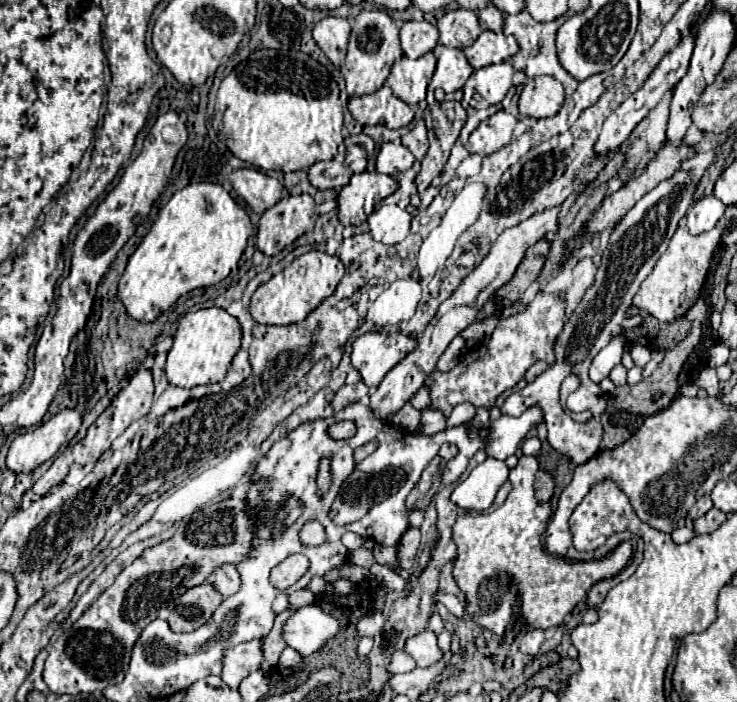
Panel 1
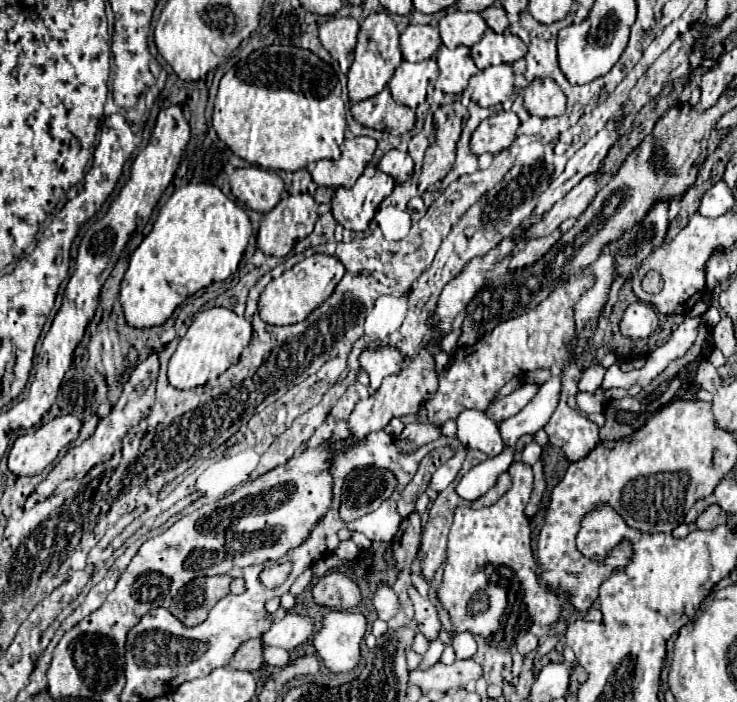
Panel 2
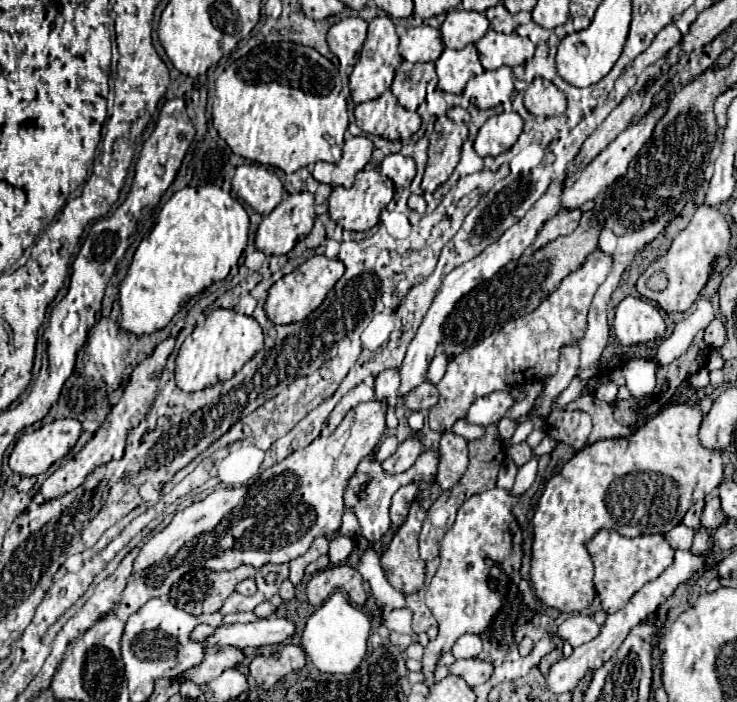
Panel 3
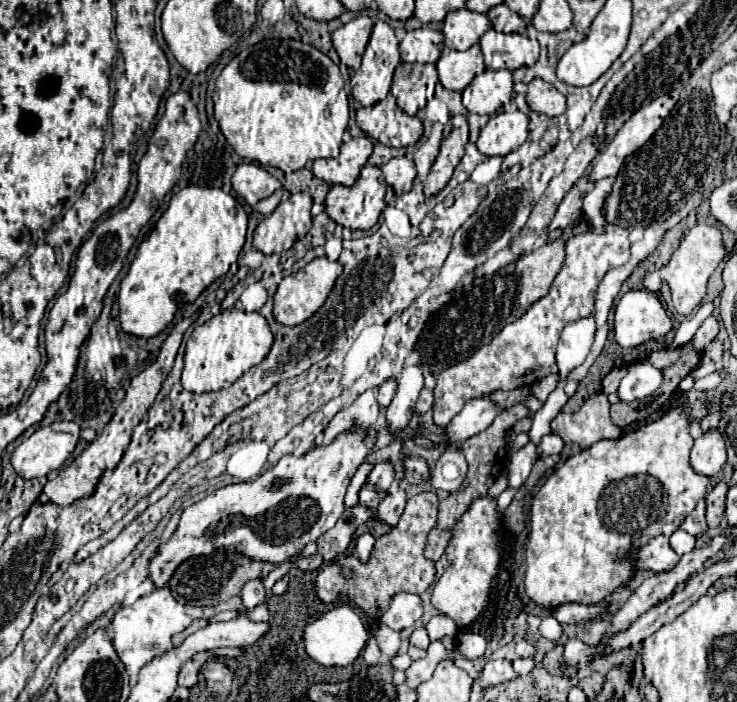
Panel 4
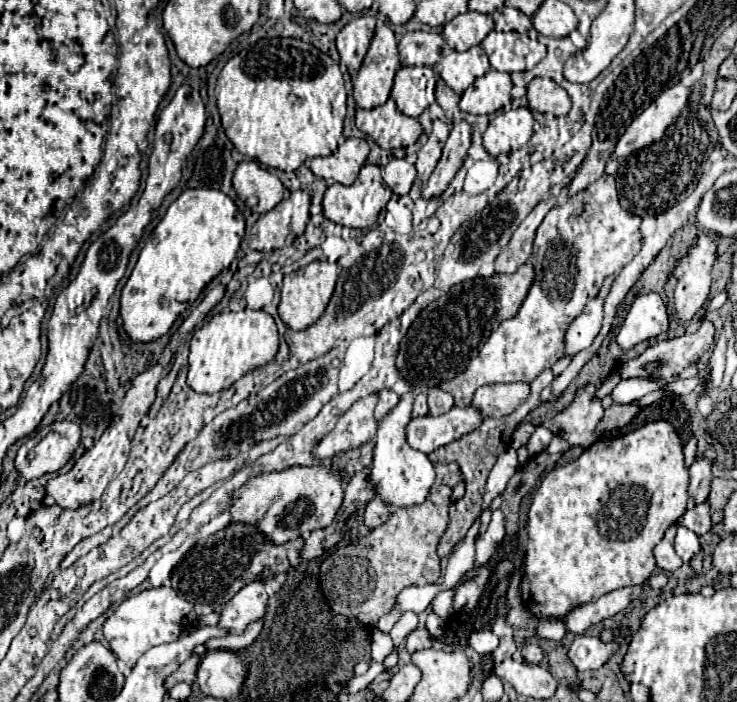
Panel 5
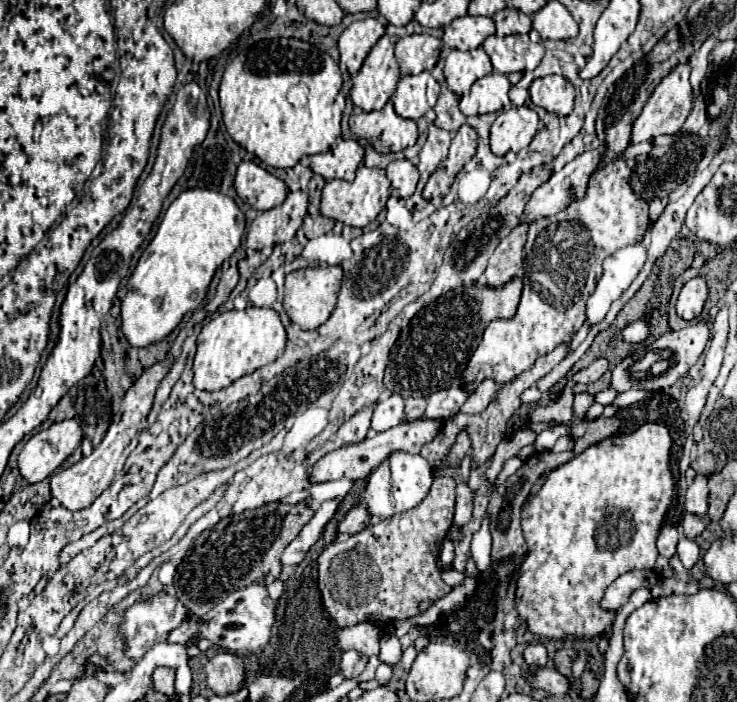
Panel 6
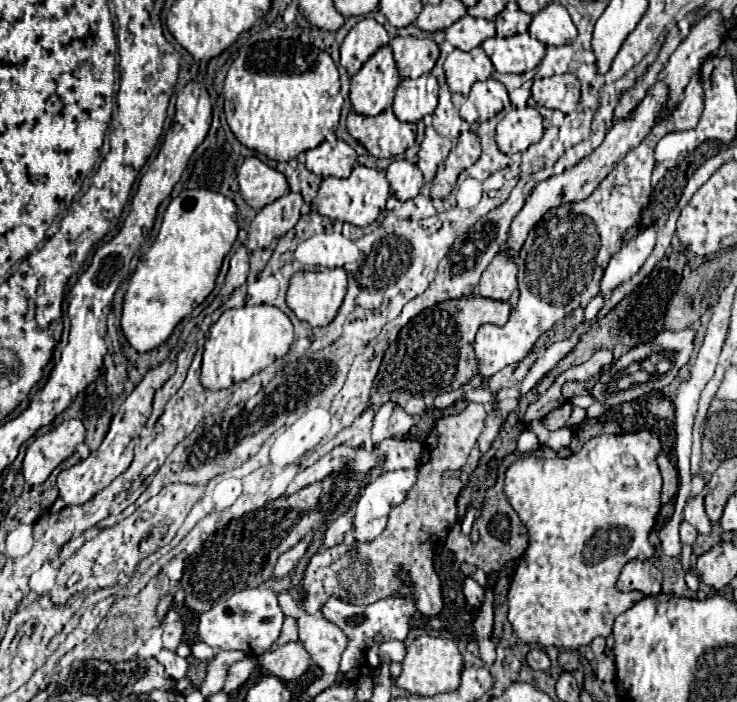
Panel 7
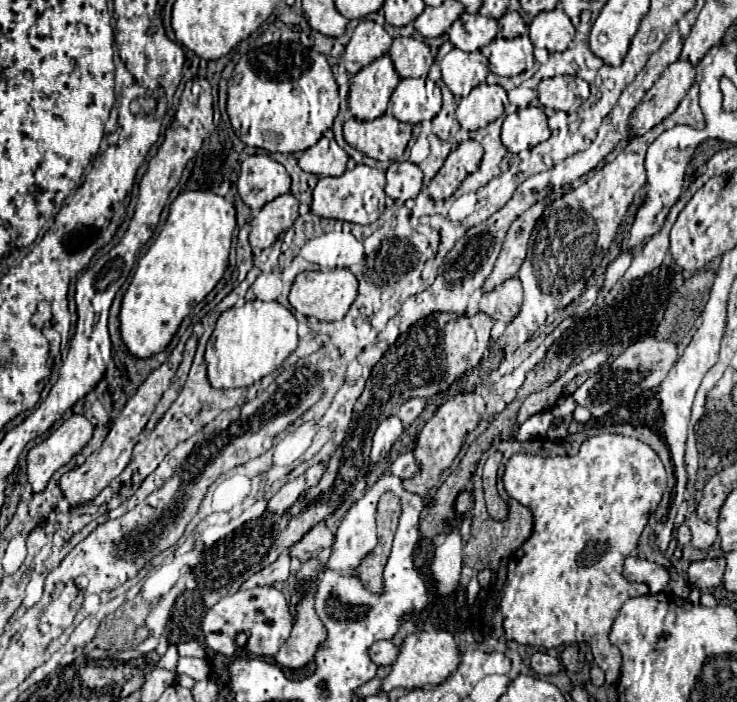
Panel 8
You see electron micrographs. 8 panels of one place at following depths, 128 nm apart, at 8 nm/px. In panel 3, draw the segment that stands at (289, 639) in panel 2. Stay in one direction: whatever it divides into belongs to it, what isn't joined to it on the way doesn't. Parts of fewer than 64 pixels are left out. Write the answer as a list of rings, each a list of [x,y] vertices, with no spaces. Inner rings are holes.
[[[260,618],[254,622],[246,622],[246,624],[222,624],[218,626],[208,638],[204,638],[200,644],[202,648],[208,646],[234,646],[234,648],[260,648],[260,646],[274,646],[274,644],[282,644],[286,642],[286,638],[290,638],[294,634],[294,626],[290,620],[286,618]]]

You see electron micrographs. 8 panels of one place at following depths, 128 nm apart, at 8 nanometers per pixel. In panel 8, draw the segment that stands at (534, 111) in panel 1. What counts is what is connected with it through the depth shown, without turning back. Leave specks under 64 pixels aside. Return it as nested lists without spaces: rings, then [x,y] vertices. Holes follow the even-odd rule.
[[[554,76],[538,84],[538,100],[544,108],[574,112],[590,96],[590,86],[578,76]]]

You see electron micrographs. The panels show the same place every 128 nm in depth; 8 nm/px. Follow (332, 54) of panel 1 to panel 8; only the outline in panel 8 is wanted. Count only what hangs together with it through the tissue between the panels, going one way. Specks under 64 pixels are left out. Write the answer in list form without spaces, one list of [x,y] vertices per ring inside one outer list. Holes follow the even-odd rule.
[[[362,20],[356,26],[344,52],[344,66],[348,74],[354,76],[364,66],[384,56],[390,50],[390,44],[392,44],[392,38],[380,24],[372,20]]]

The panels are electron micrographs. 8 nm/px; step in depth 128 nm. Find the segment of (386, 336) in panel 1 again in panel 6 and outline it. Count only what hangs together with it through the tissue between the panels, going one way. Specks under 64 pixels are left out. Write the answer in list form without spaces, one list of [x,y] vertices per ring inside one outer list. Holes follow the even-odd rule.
[[[392,394],[376,404],[374,418],[372,418],[372,430],[384,432],[402,422],[404,422],[404,402],[400,394]]]

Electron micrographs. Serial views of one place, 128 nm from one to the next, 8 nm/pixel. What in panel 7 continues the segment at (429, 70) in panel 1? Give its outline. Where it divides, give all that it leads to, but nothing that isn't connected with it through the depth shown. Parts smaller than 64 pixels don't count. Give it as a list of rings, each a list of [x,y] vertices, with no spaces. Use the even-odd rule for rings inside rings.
[[[423,74],[416,80],[402,80],[394,96],[394,114],[400,122],[420,122],[434,112],[438,104],[439,84],[432,74]]]

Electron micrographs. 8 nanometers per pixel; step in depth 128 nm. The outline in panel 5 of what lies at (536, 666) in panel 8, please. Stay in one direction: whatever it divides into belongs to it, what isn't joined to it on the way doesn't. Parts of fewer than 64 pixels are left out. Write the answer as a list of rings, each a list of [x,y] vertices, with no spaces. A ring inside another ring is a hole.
[[[528,642],[524,648],[522,648],[522,656],[528,664],[540,664],[542,658],[544,658],[544,652],[542,648],[536,644],[536,642]]]

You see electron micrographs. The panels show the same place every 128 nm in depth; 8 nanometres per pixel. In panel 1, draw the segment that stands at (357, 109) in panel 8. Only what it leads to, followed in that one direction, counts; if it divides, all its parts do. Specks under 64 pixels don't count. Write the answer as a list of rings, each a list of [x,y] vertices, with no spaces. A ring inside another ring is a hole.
[[[364,10],[356,16],[352,24],[346,64],[342,68],[342,76],[346,80],[348,96],[366,96],[374,94],[386,82],[392,64],[402,56],[400,40],[398,40],[398,26],[384,10]]]

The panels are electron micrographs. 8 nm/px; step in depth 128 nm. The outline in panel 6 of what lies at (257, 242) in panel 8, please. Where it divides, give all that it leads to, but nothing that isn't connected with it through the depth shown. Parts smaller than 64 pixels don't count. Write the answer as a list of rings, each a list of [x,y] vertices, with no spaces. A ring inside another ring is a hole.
[[[290,192],[286,200],[254,218],[246,234],[246,246],[262,250],[292,240],[306,216],[308,196],[304,192]]]

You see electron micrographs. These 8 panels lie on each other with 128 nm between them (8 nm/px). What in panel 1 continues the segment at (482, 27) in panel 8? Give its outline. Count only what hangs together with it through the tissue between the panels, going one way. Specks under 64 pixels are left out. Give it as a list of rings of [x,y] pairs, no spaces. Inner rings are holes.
[[[450,10],[438,20],[440,44],[448,48],[468,48],[476,42],[482,28],[474,10]]]

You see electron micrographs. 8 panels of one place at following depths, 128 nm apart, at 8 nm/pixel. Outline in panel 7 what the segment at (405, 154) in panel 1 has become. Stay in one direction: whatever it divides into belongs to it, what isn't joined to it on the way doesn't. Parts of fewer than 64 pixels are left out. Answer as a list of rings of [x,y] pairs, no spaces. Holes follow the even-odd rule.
[[[394,160],[386,168],[386,178],[392,190],[392,196],[398,200],[410,200],[416,198],[422,186],[422,174],[416,164],[408,160]]]

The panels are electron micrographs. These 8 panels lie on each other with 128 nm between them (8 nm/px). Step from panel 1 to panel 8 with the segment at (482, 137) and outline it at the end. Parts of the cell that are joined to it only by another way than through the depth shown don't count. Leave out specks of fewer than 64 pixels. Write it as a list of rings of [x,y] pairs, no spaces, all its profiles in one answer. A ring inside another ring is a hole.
[[[528,106],[524,110],[508,114],[504,120],[502,142],[512,154],[530,150],[548,138],[550,138],[550,128],[542,108]]]

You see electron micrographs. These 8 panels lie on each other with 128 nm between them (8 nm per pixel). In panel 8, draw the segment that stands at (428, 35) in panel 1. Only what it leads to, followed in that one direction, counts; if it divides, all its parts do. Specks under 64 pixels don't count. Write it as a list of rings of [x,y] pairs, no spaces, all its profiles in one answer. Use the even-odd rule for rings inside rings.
[[[402,36],[396,38],[388,54],[400,78],[426,76],[434,62],[434,54],[430,46],[416,38],[402,38]]]

